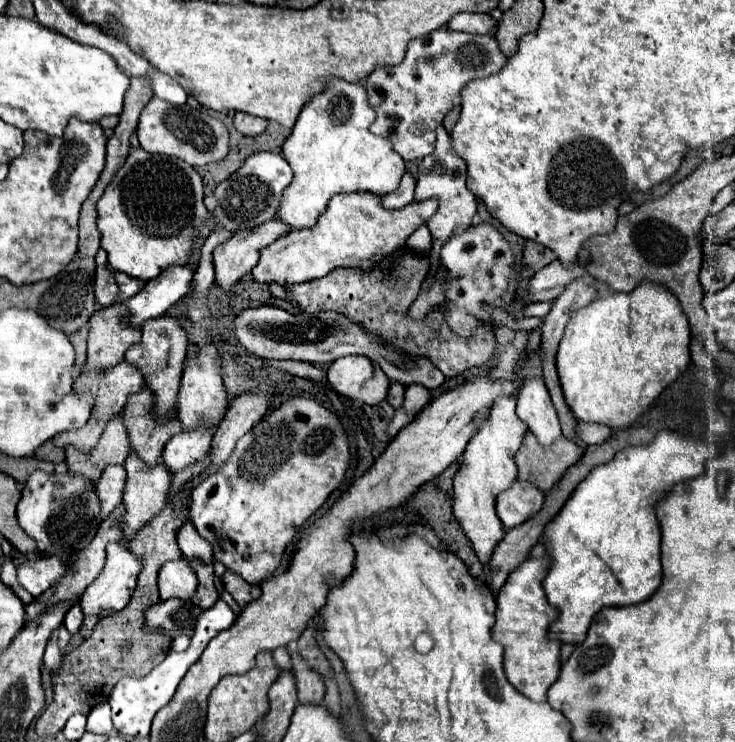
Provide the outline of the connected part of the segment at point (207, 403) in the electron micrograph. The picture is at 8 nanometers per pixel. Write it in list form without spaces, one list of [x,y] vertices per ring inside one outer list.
[[[205,344],[201,352],[191,358],[183,370],[179,398],[177,398],[177,412],[183,428],[197,428],[203,424],[217,426],[227,410],[227,394],[223,388],[221,378],[221,358],[215,344]]]

